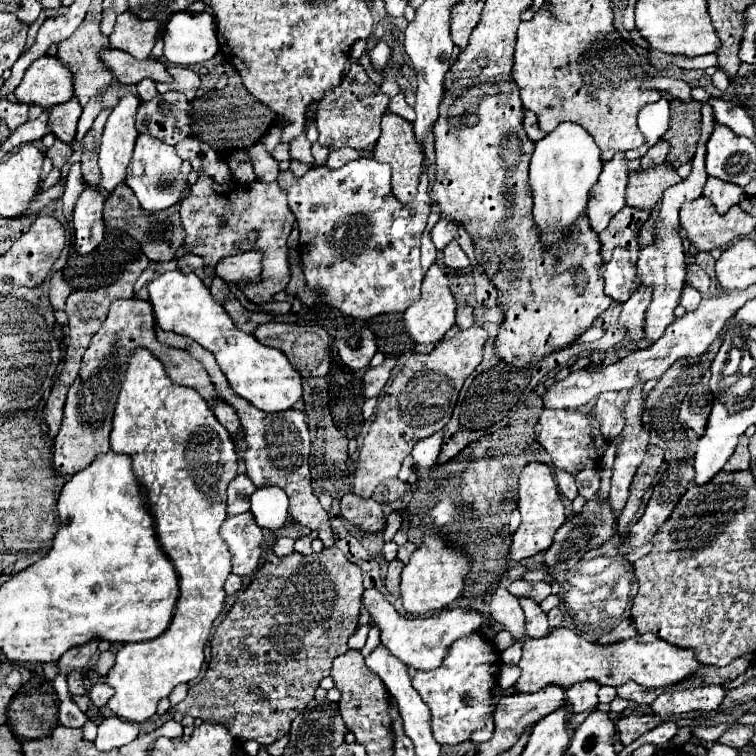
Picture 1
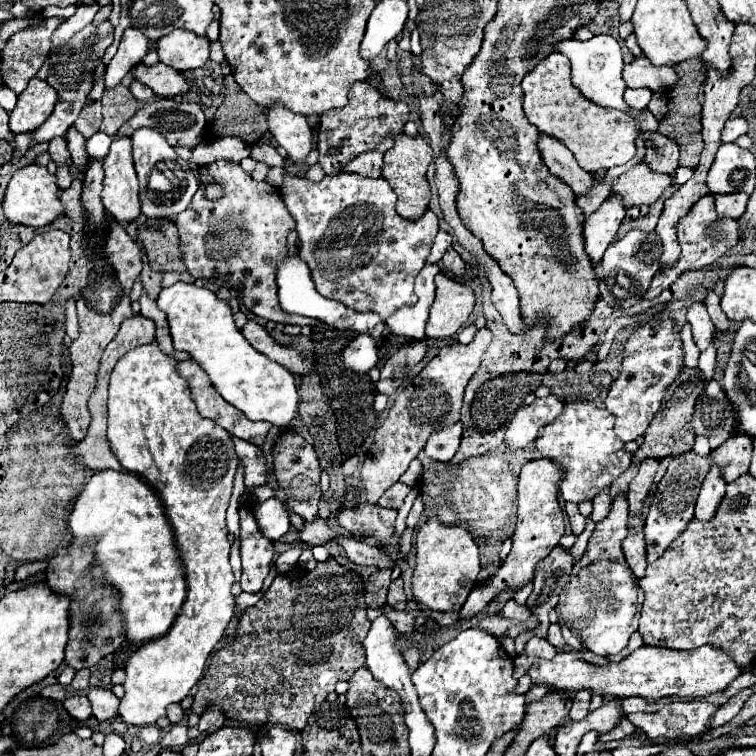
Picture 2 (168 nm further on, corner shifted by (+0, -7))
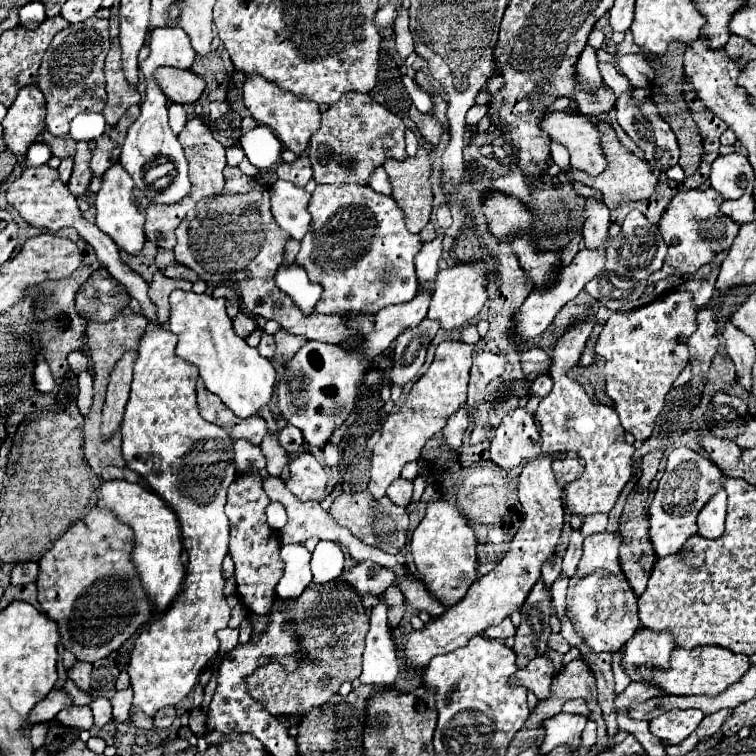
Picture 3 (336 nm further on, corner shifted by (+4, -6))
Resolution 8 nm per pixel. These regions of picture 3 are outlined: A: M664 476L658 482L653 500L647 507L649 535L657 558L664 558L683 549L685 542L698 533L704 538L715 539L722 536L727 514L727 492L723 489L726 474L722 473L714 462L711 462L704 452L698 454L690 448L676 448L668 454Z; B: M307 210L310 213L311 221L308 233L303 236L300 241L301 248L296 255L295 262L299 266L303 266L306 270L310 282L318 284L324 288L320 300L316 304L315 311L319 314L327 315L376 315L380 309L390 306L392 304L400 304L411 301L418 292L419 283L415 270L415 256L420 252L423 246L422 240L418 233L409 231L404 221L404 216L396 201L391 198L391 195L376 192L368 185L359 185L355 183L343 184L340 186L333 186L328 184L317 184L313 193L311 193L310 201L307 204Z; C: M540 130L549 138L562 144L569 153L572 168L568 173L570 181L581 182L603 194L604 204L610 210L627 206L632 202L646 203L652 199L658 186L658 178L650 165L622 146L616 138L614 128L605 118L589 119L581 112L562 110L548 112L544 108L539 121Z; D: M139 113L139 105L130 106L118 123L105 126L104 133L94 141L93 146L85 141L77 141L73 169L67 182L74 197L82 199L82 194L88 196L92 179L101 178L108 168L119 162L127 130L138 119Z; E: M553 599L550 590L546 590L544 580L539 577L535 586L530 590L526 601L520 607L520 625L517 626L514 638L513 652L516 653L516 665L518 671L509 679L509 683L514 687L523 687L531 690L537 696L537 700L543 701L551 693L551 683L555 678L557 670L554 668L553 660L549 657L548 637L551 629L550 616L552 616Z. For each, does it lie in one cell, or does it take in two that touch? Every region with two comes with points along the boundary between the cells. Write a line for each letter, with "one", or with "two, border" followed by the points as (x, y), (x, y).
A: two, border (722, 489), (719, 489), (699, 509), (696, 515), (697, 532)
B: one
C: two, border (593, 119), (600, 131), (600, 148), (607, 164), (597, 175), (572, 167)
D: two, border (92, 146), (88, 165), (93, 177)
E: two, border (547, 653), (536, 655), (518, 669)

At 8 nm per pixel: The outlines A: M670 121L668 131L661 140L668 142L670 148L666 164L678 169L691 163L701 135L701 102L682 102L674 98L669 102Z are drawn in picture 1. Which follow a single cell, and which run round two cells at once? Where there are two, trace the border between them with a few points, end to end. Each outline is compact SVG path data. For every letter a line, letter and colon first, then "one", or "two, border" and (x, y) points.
A: one

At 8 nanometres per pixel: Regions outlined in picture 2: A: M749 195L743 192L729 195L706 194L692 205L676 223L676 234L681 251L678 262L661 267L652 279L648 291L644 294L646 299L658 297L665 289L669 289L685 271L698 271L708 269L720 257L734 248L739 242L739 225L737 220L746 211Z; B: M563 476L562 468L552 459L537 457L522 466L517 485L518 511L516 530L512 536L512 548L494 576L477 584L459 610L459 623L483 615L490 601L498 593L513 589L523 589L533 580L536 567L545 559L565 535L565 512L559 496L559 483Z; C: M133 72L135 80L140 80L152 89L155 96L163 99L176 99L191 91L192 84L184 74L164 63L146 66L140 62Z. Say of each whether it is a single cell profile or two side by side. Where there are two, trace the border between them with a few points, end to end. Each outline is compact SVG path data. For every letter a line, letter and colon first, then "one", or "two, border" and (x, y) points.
A: two, border (713, 195), (716, 212), (721, 217), (730, 216), (736, 220)
B: one
C: one

